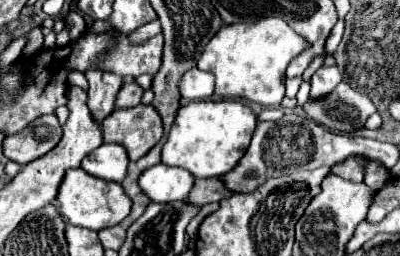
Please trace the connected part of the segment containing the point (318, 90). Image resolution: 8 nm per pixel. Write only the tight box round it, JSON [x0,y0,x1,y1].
[311,65,341,97]

